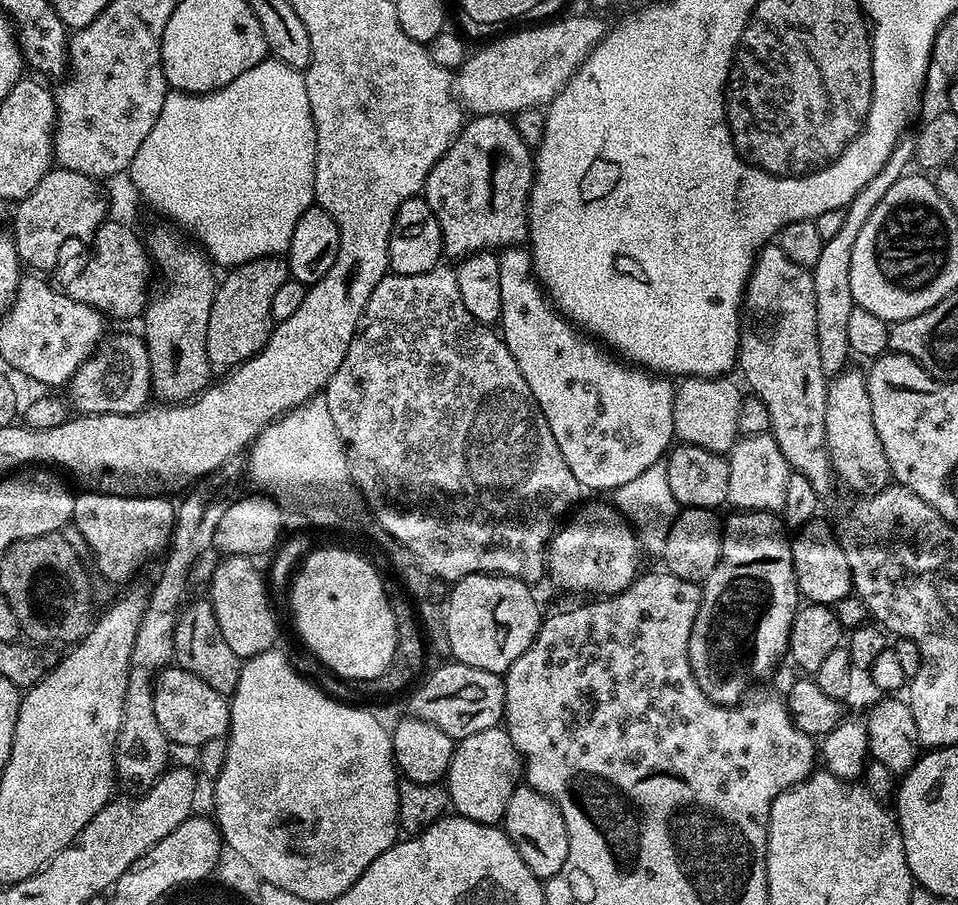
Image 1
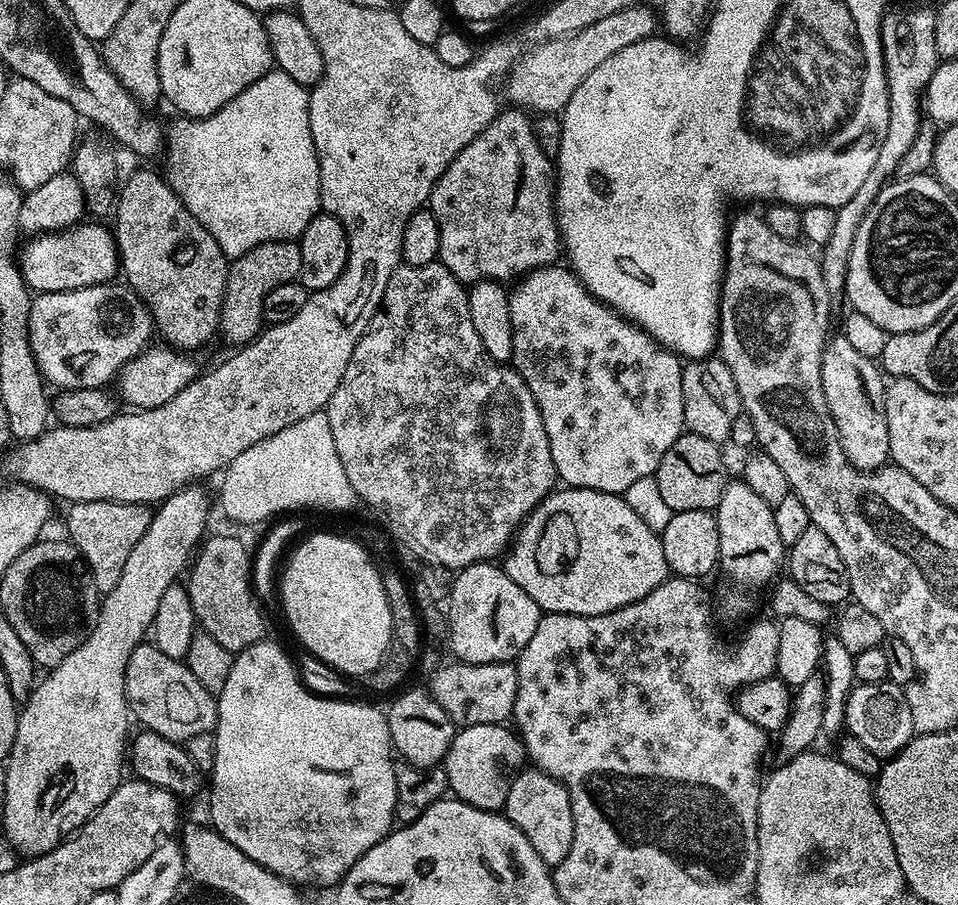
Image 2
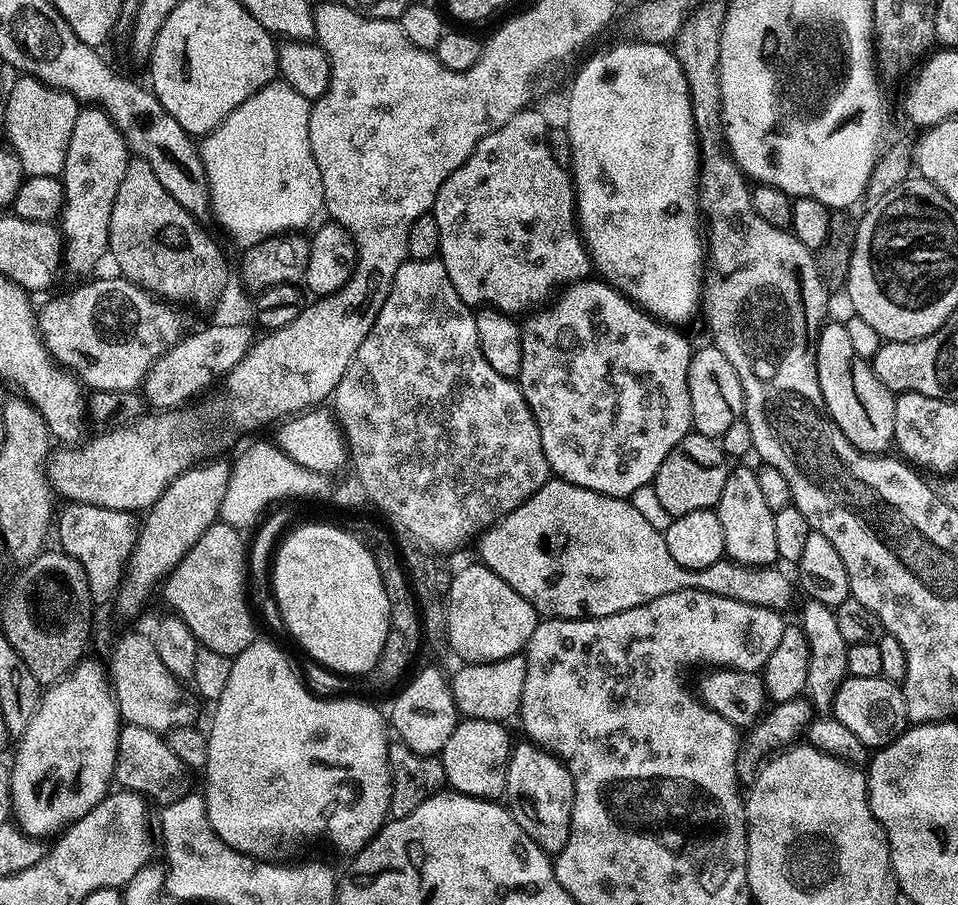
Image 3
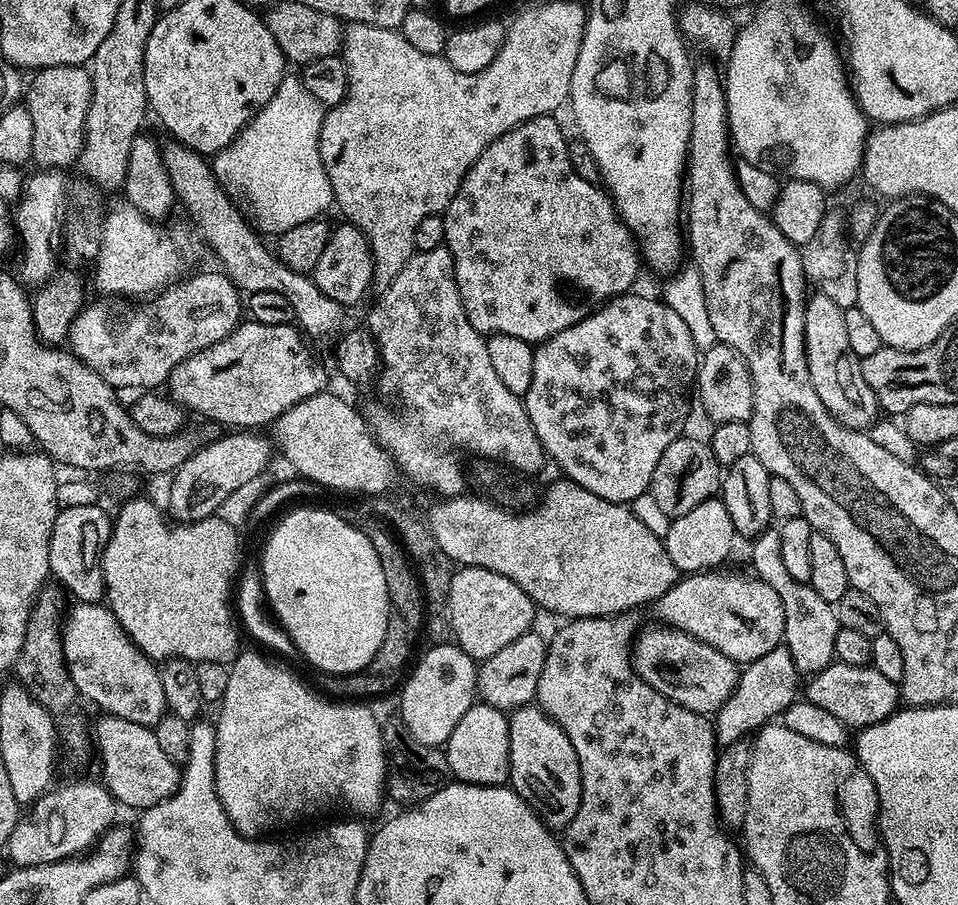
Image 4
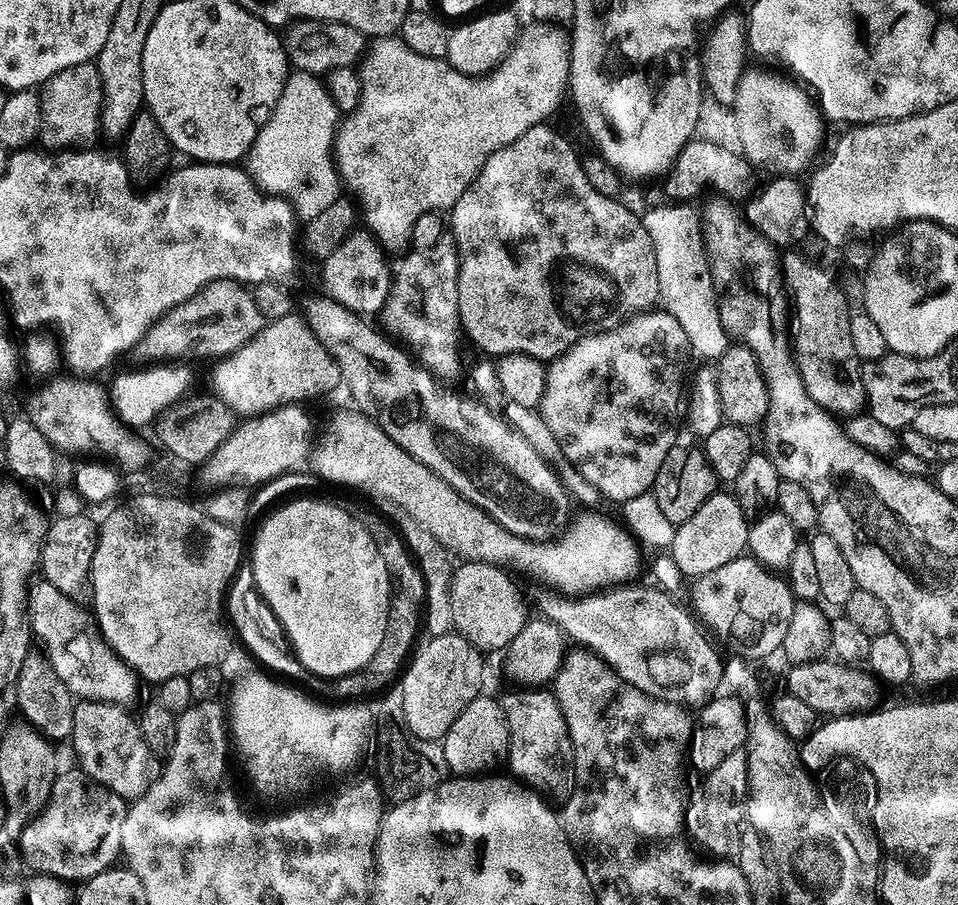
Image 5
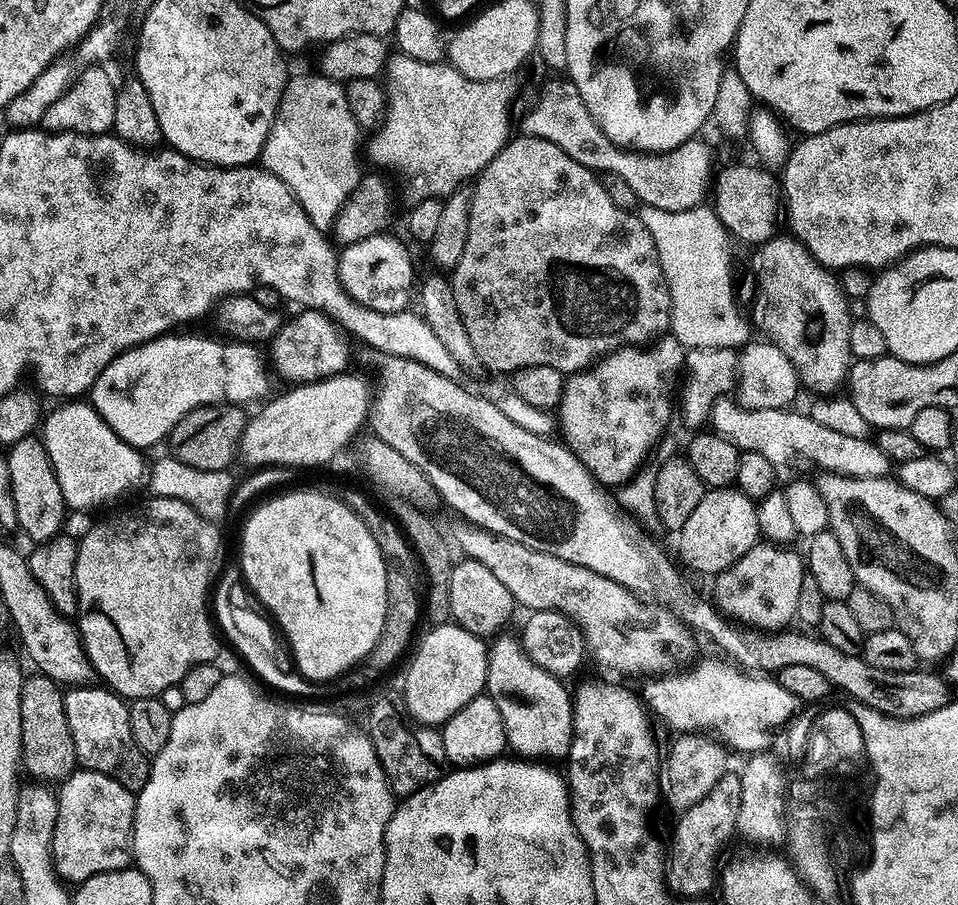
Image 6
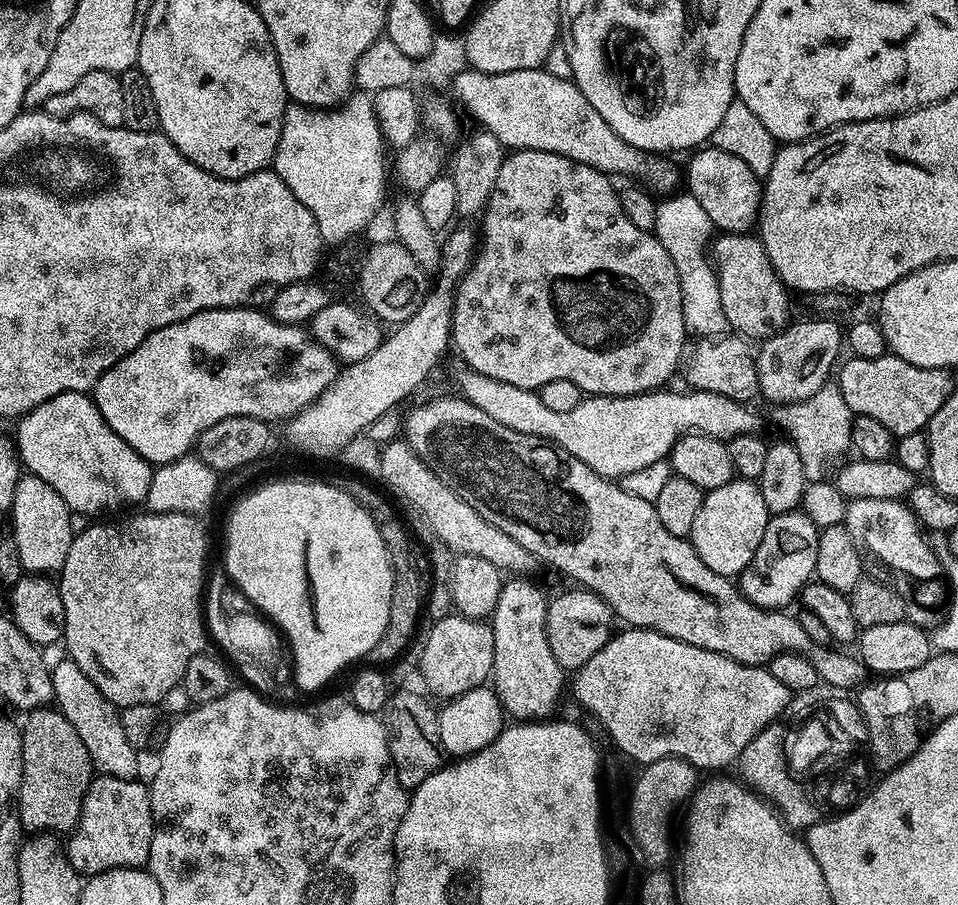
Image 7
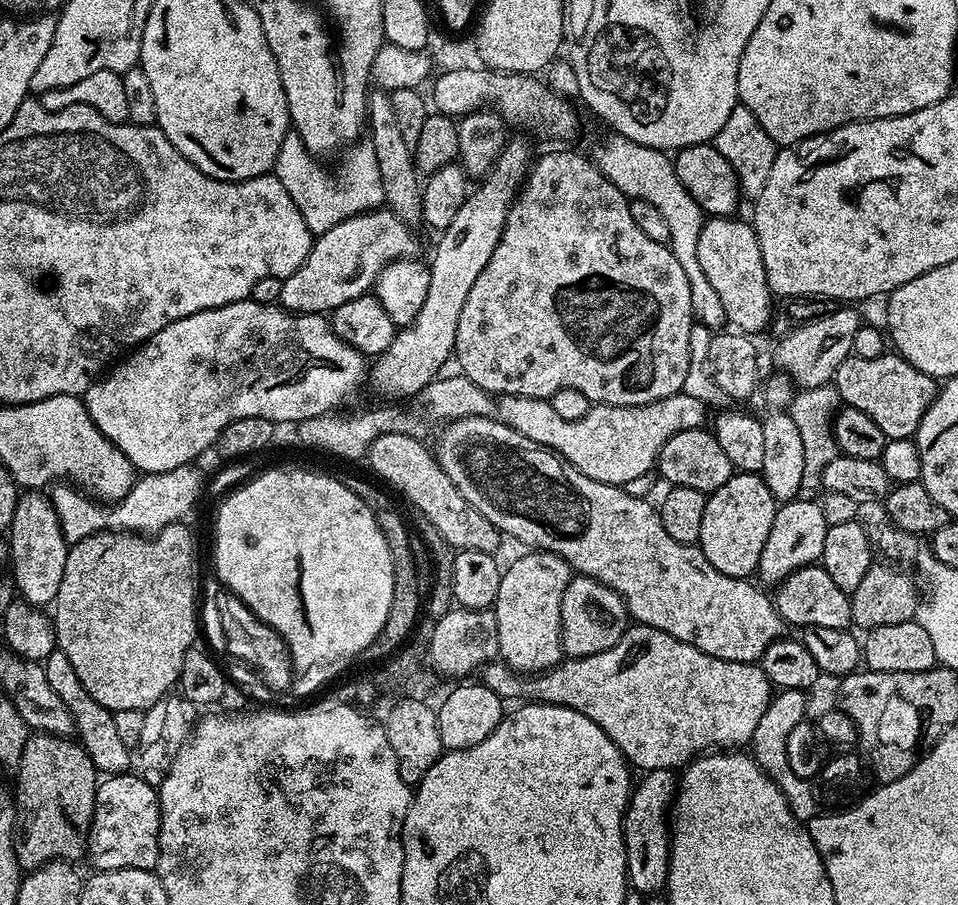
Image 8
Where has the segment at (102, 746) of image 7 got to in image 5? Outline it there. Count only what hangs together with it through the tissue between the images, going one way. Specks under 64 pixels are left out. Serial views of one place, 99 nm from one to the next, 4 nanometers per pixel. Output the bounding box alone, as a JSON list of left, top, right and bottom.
[70,700,162,801]

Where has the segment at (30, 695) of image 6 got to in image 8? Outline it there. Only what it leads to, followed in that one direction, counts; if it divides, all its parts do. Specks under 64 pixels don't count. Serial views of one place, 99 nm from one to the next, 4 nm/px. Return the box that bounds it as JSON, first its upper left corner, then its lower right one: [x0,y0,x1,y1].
[14,731,98,870]

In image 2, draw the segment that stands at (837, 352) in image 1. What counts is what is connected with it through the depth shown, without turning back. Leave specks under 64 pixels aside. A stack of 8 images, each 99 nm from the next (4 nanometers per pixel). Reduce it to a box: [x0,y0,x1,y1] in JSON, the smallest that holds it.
[818,4,941,297]

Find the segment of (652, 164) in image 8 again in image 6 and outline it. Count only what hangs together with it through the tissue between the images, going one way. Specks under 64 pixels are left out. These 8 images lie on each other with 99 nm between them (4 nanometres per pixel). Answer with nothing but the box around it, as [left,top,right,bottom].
[638,206,754,350]

